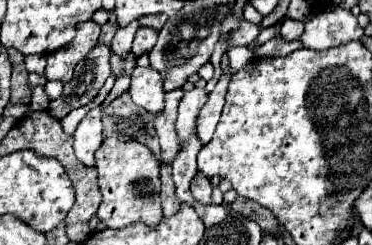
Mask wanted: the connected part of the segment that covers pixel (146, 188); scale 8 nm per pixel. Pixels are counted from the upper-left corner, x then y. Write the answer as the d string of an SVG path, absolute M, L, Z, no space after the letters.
M105 139L95 153L95 169L99 175L99 187L103 193L101 207L97 217L111 229L121 229L131 223L145 223L157 227L161 221L161 203L159 203L159 161L153 157L149 147L137 141L119 141Z

